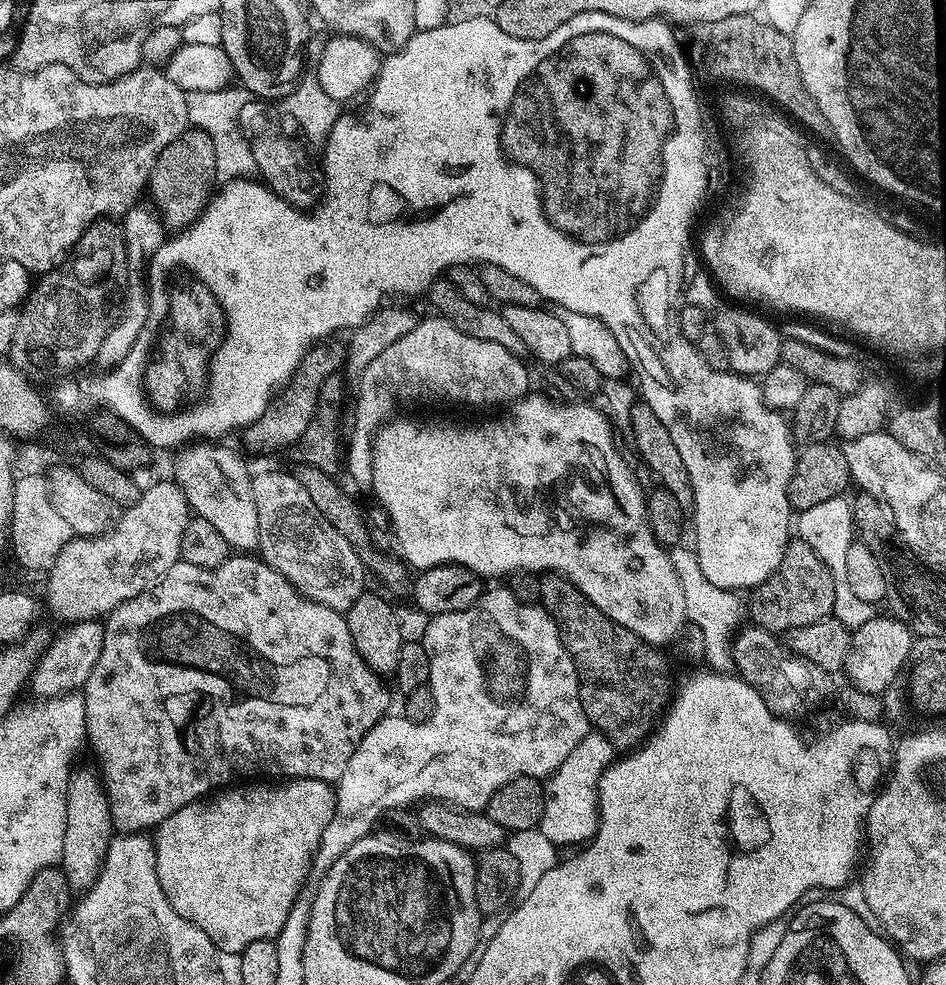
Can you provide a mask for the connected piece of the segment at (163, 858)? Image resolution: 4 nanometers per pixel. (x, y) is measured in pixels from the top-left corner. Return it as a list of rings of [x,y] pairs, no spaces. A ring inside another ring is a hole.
[[[288,778],[283,782],[244,782],[239,786],[228,786],[219,795],[212,794],[207,798],[201,798],[192,804],[182,806],[182,810],[174,810],[174,814],[170,814],[170,818],[166,818],[154,830],[156,873],[158,882],[162,886],[162,894],[166,894],[166,898],[170,898],[170,906],[174,906],[174,910],[178,910],[178,914],[182,914],[182,918],[186,918],[186,922],[194,922],[194,926],[198,926],[198,930],[202,930],[202,934],[206,934],[206,938],[210,938],[217,953],[240,953],[246,946],[250,946],[250,942],[275,940],[277,934],[282,930],[282,926],[286,926],[286,917],[290,914],[297,896],[305,887],[304,879],[310,876],[312,858],[316,855],[316,848],[320,844],[322,830],[326,830],[326,822],[330,822],[330,818],[334,818],[335,805],[336,793],[329,781]]]

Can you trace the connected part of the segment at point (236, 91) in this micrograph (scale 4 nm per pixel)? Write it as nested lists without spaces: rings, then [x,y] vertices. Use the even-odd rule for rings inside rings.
[[[229,86],[222,91],[192,91],[185,93],[189,123],[210,136],[214,142],[215,174],[219,183],[247,179],[253,175],[256,163],[251,143],[240,128],[242,108],[250,102],[250,94],[242,86]]]

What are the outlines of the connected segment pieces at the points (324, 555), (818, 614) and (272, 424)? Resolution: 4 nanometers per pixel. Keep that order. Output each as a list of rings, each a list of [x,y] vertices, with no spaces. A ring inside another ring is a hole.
[[[256,472],[252,477],[254,490],[254,506],[258,506],[258,538],[260,546],[259,555],[274,570],[278,570],[287,578],[297,590],[307,598],[318,602],[322,606],[330,606],[335,612],[347,613],[350,606],[365,591],[364,576],[366,569],[364,563],[354,554],[354,546],[322,518],[318,506],[306,494],[306,486],[302,486],[300,479],[289,472]]]
[[[793,539],[784,552],[782,562],[766,582],[751,589],[753,625],[760,625],[775,634],[786,634],[798,626],[810,626],[810,622],[826,620],[832,616],[834,606],[834,578],[823,559],[803,544]]]
[[[329,338],[314,344],[271,406],[255,422],[243,429],[244,444],[250,451],[256,451],[263,444],[295,445],[304,437],[306,426],[310,426],[317,408],[320,407],[320,391],[326,378],[337,375],[345,367],[350,348],[345,341],[343,344],[340,340],[343,339]]]

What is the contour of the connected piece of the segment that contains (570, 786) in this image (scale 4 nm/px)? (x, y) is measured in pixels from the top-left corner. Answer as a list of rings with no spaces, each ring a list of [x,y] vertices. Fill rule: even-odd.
[[[590,730],[586,738],[574,748],[570,758],[558,766],[552,775],[543,781],[544,809],[540,829],[550,842],[557,846],[576,844],[583,846],[591,841],[596,827],[600,824],[600,779],[614,759],[614,749],[601,732]]]

